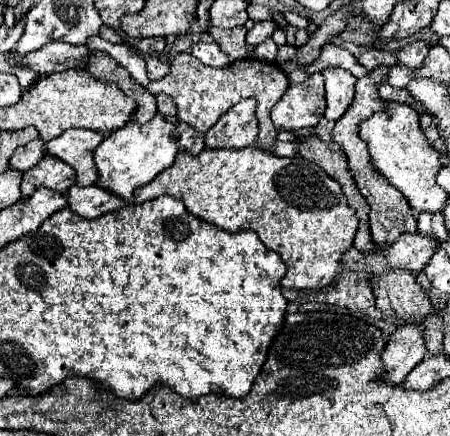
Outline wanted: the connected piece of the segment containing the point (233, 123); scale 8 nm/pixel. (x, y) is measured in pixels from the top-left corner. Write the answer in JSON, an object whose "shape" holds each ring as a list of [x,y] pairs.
{"shape":[[[253,99],[233,105],[219,121],[205,133],[205,147],[209,149],[243,149],[253,145],[257,137],[257,117]]]}

